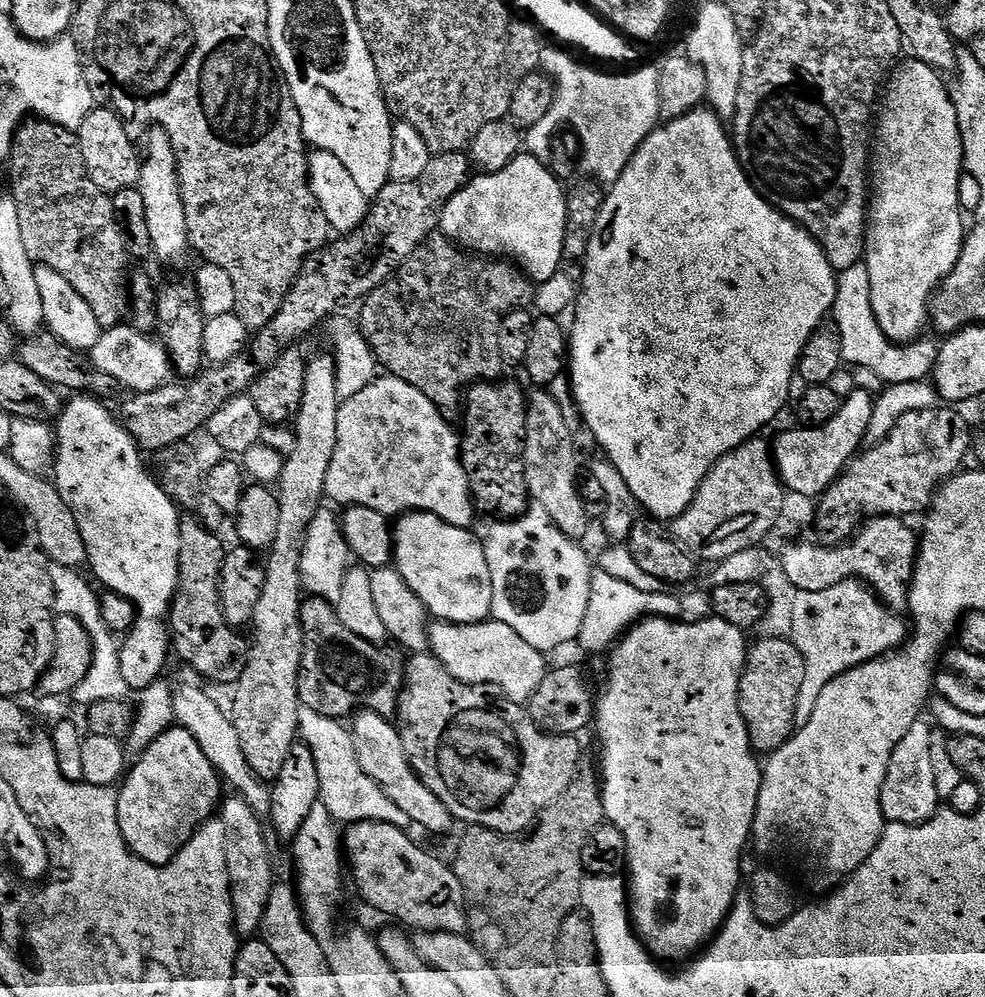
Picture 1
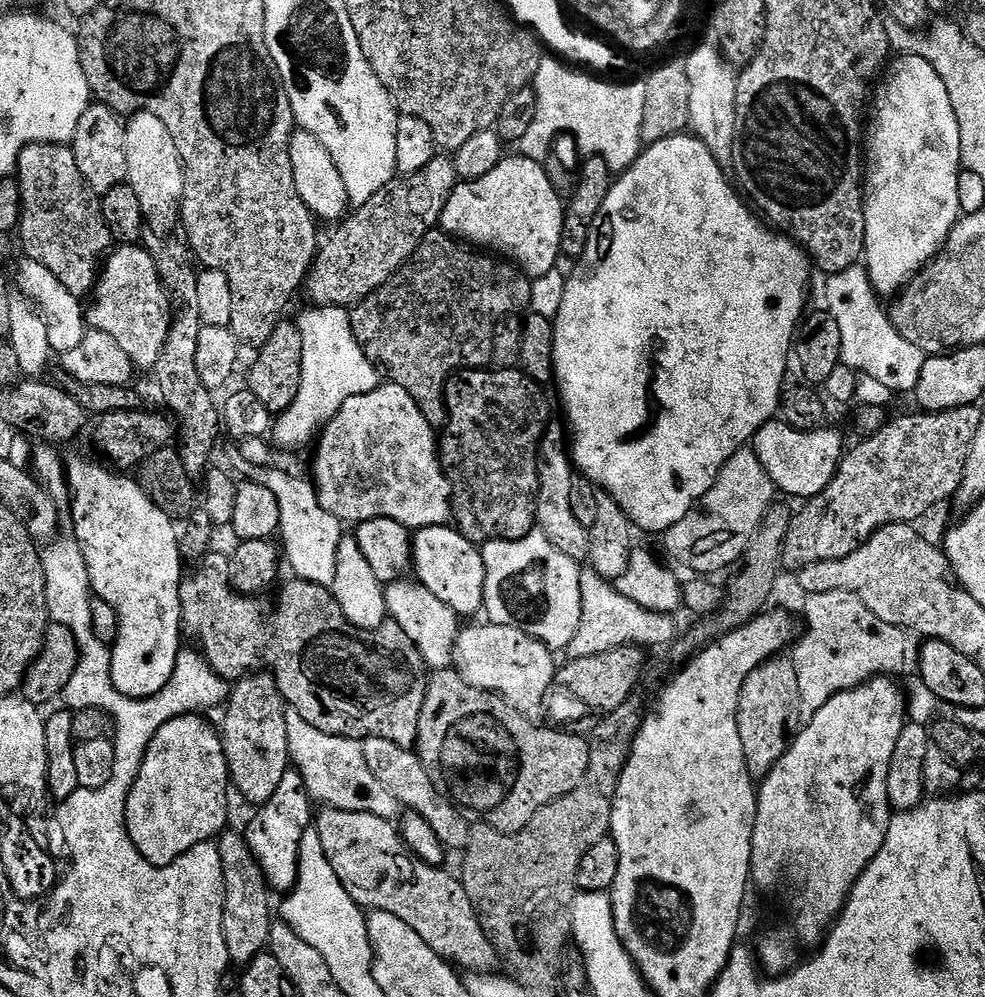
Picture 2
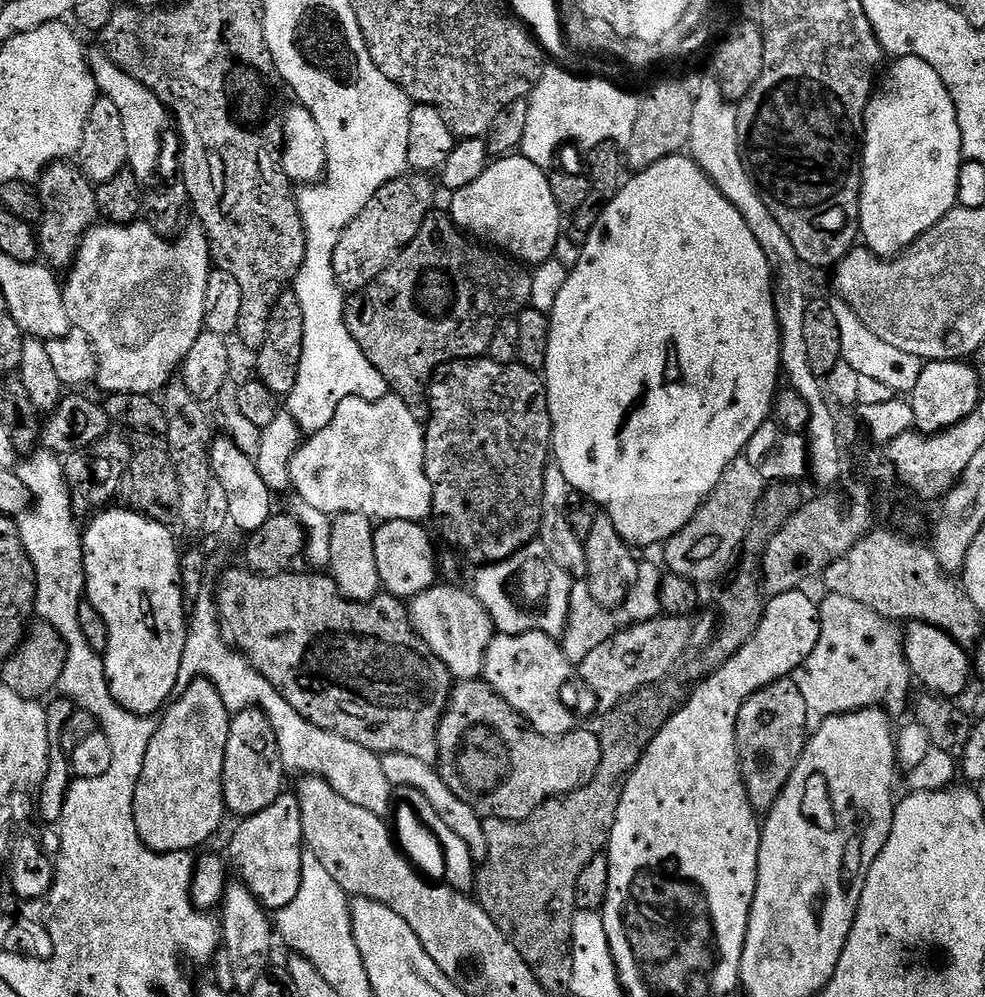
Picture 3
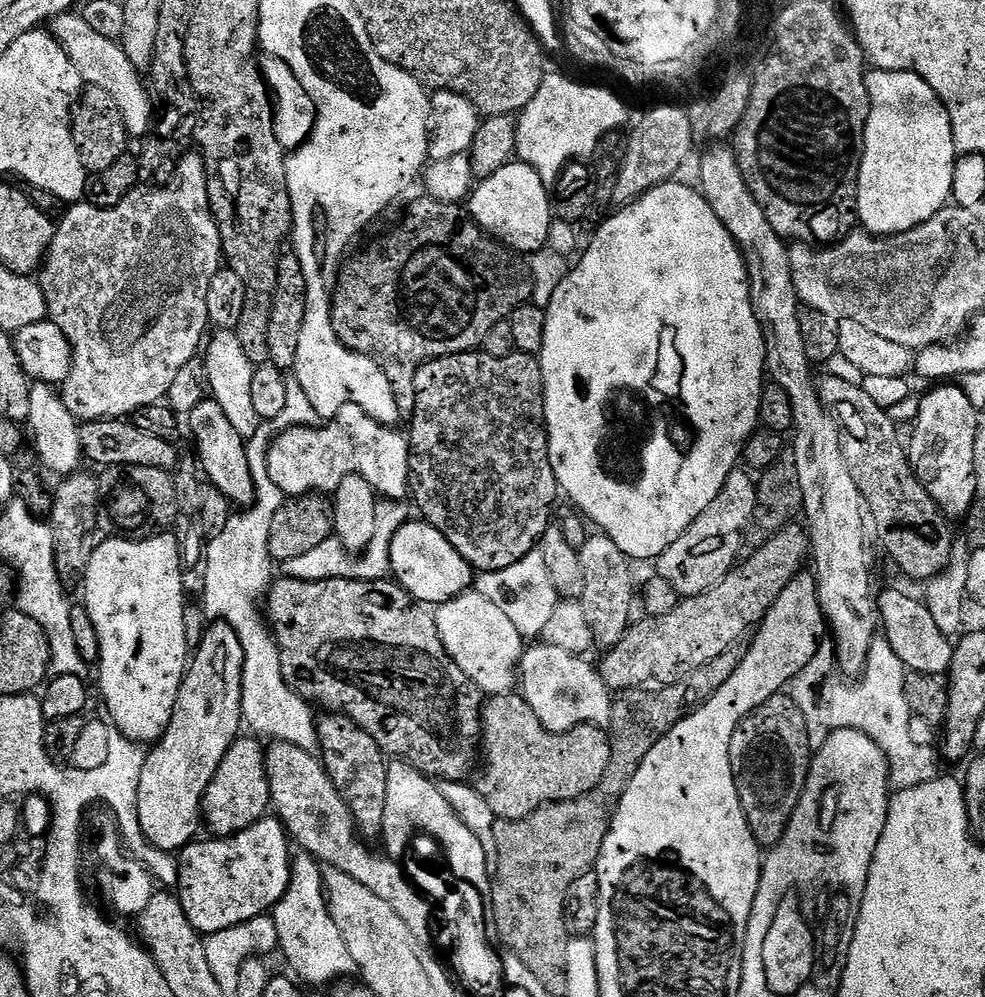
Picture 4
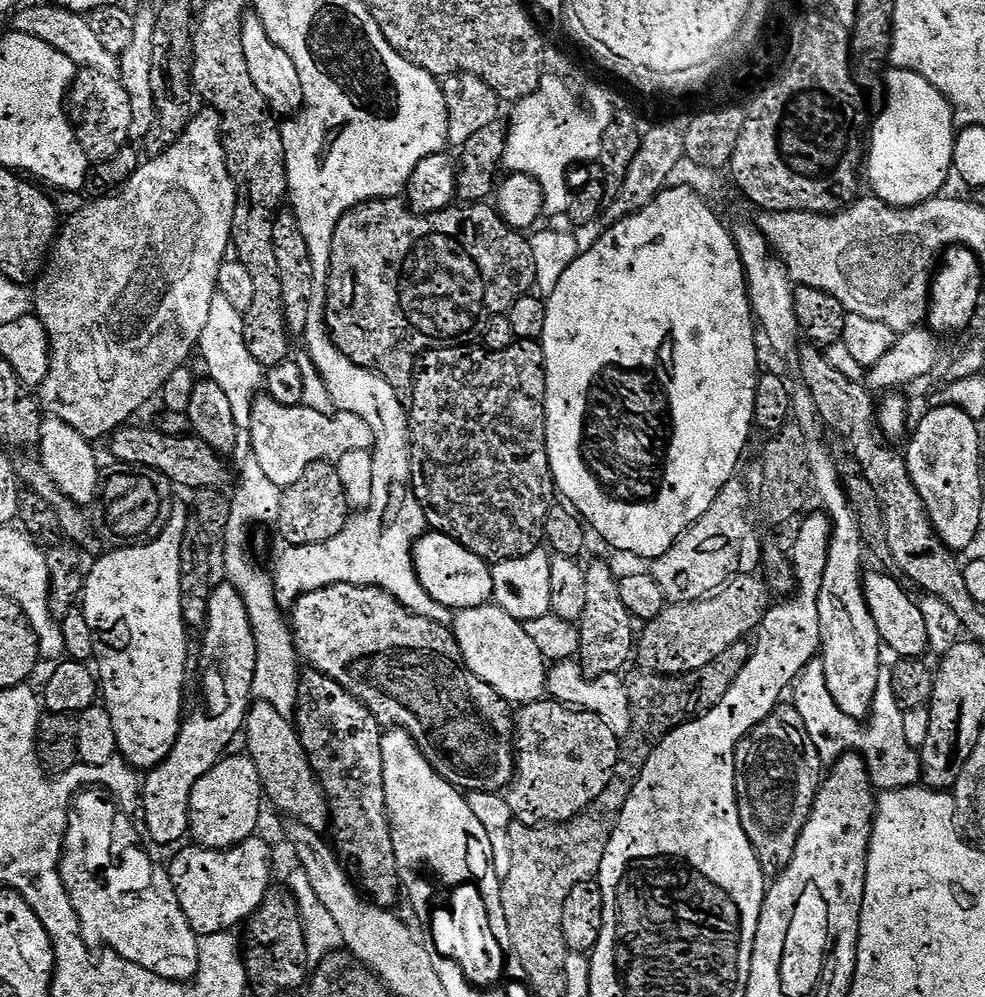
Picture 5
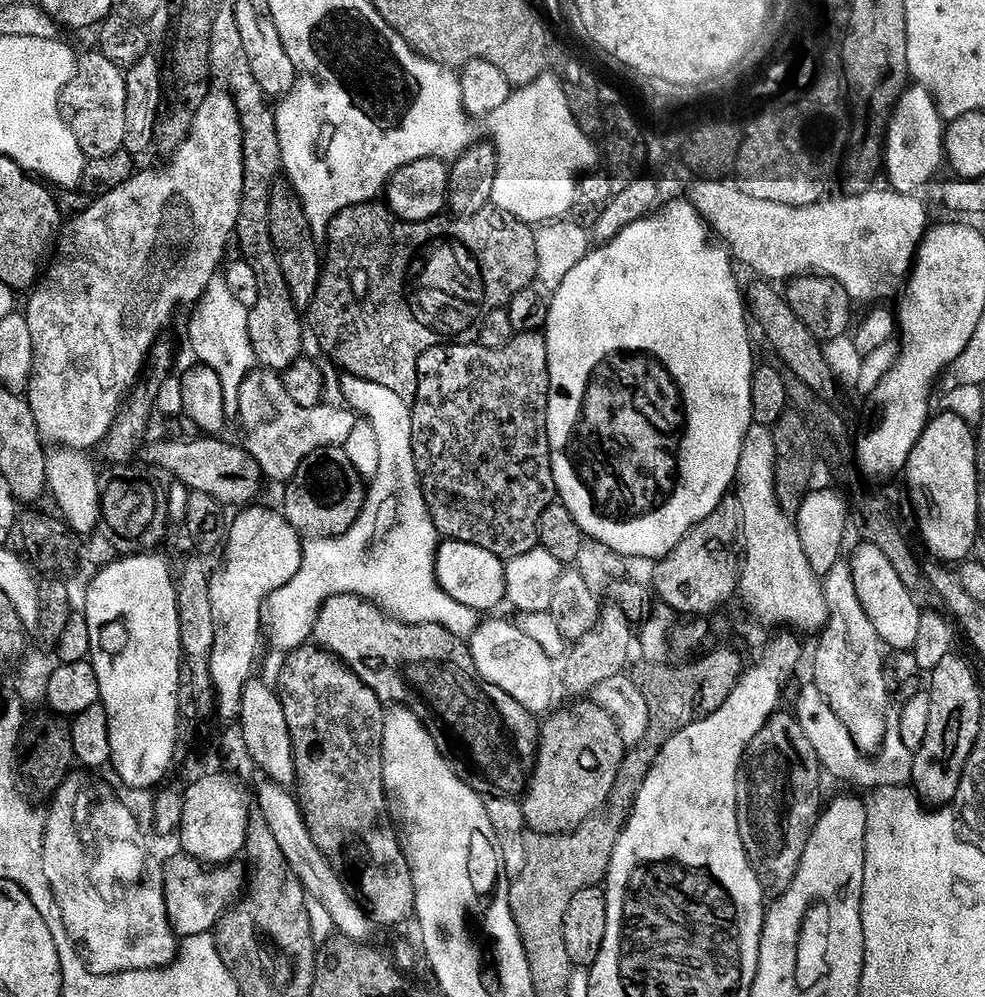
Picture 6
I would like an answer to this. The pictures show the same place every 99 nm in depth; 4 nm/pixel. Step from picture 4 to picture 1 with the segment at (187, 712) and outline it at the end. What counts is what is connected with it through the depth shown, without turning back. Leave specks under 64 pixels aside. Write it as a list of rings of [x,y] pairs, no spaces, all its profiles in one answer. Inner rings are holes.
[[[179,726],[162,733],[139,753],[137,760],[140,761],[133,768],[131,765],[126,776],[132,783],[132,801],[122,808],[124,840],[138,858],[163,866],[194,839],[202,825],[213,819],[222,804],[222,779],[194,736]]]

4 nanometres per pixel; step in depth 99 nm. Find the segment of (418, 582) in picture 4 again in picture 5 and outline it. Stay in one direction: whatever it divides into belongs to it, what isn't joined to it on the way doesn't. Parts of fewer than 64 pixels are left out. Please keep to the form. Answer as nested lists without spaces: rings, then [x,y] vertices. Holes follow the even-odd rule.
[[[429,531],[416,541],[412,549],[412,561],[418,574],[418,582],[442,606],[453,610],[477,608],[489,603],[492,594],[492,569],[489,561],[478,558],[466,546],[441,532]]]

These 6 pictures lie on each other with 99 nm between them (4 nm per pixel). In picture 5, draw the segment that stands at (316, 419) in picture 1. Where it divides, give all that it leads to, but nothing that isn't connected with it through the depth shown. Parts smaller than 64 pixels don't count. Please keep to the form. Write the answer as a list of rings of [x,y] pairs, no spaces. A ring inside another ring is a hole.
[[[247,754],[225,755],[194,786],[190,794],[188,831],[201,848],[233,848],[257,835],[260,824],[261,786],[258,766]]]

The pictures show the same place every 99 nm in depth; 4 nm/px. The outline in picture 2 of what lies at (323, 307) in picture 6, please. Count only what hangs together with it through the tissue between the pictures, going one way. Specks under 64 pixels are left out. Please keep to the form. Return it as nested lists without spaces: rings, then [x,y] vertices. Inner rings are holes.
[[[431,230],[426,233],[413,256],[376,292],[353,307],[350,315],[352,329],[361,344],[367,340],[374,344],[376,338],[382,338],[382,326],[388,336],[394,334],[394,346],[390,340],[378,342],[380,358],[386,362],[386,367],[382,369],[383,375],[391,383],[406,389],[418,402],[425,418],[434,426],[440,426],[446,420],[446,385],[442,382],[442,374],[448,370],[455,377],[458,369],[454,362],[464,362],[464,370],[489,367],[493,363],[497,324],[513,314],[523,313],[523,308],[527,309],[531,302],[532,280],[515,263],[505,262],[487,251],[477,250],[443,230]],[[412,344],[420,350],[418,356],[394,360],[394,348],[408,350]]]

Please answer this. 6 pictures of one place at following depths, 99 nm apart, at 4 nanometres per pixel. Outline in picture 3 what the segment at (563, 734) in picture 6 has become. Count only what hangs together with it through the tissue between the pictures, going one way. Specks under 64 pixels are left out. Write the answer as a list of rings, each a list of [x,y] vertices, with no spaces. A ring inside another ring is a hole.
[[[483,679],[461,680],[453,687],[452,697],[448,700],[448,711],[444,713],[444,717],[440,719],[440,725],[438,726],[438,771],[442,782],[446,782],[446,786],[450,786],[450,790],[454,790],[454,794],[458,794],[458,798],[462,798],[462,802],[469,804],[481,818],[494,820],[526,819],[534,809],[542,806],[550,798],[578,790],[582,786],[586,786],[590,782],[590,778],[594,778],[594,774],[602,762],[600,738],[595,731],[580,731],[573,730],[564,736],[543,736],[538,734],[526,723],[524,717],[511,708]]]

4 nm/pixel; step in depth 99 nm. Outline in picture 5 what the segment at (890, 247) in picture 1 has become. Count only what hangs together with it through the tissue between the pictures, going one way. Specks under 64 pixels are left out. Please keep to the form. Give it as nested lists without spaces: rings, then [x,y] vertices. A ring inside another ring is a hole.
[[[889,69],[884,78],[884,90],[885,94],[887,92],[886,100],[876,125],[873,128],[871,125],[870,143],[866,148],[866,184],[872,187],[871,195],[883,204],[892,208],[912,208],[939,197],[948,180],[948,172],[950,176],[953,171],[952,155],[956,141],[953,111],[941,92],[914,71]]]

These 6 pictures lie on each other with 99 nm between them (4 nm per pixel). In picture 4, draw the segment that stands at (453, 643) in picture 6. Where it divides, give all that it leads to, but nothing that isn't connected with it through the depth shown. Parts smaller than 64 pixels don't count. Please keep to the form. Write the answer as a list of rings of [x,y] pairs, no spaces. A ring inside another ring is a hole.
[[[282,576],[275,579],[269,587],[264,600],[264,612],[279,648],[283,677],[301,697],[318,706],[320,704],[326,707],[324,709],[331,713],[350,717],[358,726],[362,726],[362,730],[366,730],[366,734],[370,734],[370,738],[374,738],[374,742],[378,742],[378,746],[389,757],[412,765],[429,778],[435,778],[437,781],[459,780],[464,782],[473,775],[478,764],[478,749],[482,744],[482,709],[486,700],[477,684],[470,678],[466,678],[466,674],[462,674],[462,666],[458,666],[458,662],[450,658],[438,634],[436,617],[429,605],[415,600],[392,578],[383,580],[300,580]]]

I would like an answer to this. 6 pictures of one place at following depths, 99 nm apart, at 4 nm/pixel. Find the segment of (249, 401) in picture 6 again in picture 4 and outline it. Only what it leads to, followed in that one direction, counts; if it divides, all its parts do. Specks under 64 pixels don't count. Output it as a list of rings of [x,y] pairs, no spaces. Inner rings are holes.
[[[353,404],[342,406],[335,418],[327,421],[324,428],[288,428],[280,437],[271,441],[268,450],[268,469],[270,478],[284,491],[285,497],[295,498],[309,494],[334,494],[342,480],[348,475],[360,475],[381,497],[389,496],[389,501],[400,502],[404,495],[409,495],[412,471],[410,470],[410,440],[396,426],[380,424],[366,410]]]

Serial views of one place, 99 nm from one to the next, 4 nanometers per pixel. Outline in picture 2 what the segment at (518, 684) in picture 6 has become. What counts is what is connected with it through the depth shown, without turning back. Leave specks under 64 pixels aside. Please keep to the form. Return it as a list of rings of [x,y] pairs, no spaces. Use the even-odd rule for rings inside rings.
[[[408,578],[387,585],[384,596],[385,606],[388,607],[387,615],[398,627],[406,630],[410,642],[418,646],[429,669],[452,668],[456,655],[456,638],[460,635],[462,627],[461,617],[457,616],[454,610],[450,610],[446,602],[438,602],[438,598],[434,598],[434,594],[426,590],[426,586]]]

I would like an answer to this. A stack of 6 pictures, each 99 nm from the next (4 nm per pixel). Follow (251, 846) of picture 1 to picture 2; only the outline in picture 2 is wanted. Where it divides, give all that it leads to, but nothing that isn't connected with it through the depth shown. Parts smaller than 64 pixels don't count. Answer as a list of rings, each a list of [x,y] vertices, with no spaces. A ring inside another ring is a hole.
[[[226,830],[219,837],[219,853],[222,855],[223,880],[227,893],[224,895],[223,910],[223,937],[227,943],[227,949],[230,950],[230,956],[235,965],[246,966],[257,955],[263,953],[270,941],[270,932],[274,923],[274,916],[270,912],[270,885],[265,878],[256,856],[249,847],[247,839],[243,833]]]

